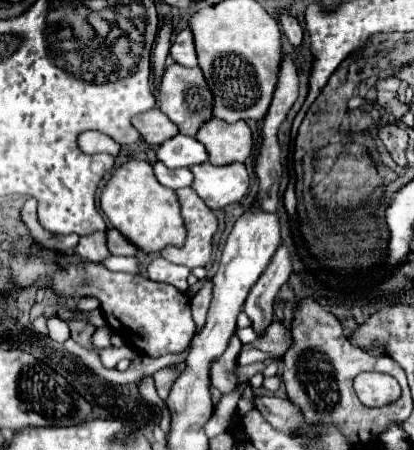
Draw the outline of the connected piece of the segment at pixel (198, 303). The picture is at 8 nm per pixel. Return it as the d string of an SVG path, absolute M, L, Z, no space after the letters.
M205 281L203 289L191 299L191 311L193 311L193 321L195 321L195 333L199 333L205 325L207 309L211 303L211 281Z

